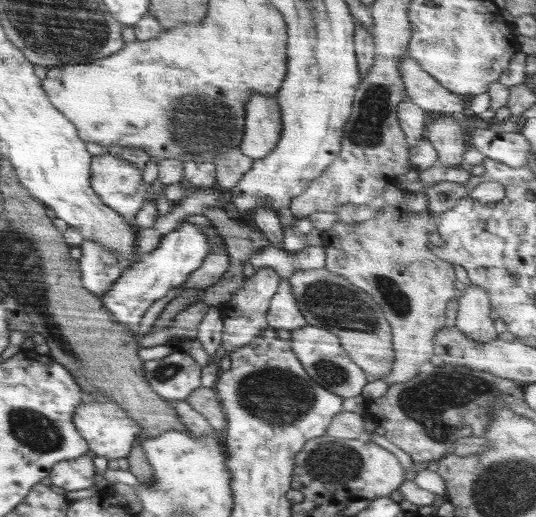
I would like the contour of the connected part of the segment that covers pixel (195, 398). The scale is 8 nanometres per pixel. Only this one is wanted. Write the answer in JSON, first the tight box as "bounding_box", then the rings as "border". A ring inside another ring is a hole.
{"bounding_box":[185,387,227,433],"border":[[[201,387],[195,389],[185,400],[191,404],[191,407],[195,409],[195,411],[198,411],[205,417],[209,425],[215,429],[216,433],[225,431],[227,418],[218,394],[213,388]]]}

